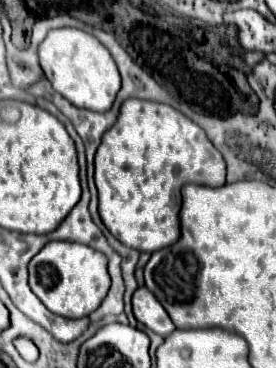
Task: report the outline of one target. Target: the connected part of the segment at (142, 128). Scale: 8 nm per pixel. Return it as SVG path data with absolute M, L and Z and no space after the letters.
M126 99L122 103L116 123L102 137L94 165L102 223L118 241L146 253L154 253L176 243L180 235L178 213L182 203L182 185L196 183L206 187L220 187L226 183L226 163L220 151L210 143L210 139L206 139L206 133L178 109L144 99Z

